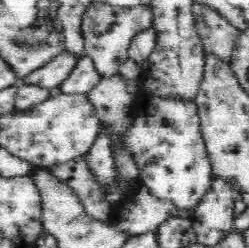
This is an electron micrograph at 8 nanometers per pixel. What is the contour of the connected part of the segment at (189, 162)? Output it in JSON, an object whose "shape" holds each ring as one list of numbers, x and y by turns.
{"shape":[[139,85,135,101,129,108,129,120,124,133,117,139,118,149,128,155,136,166,139,185,144,186,150,195,171,202,174,207,193,211,212,191,215,182,212,164,206,149,202,122,196,98,184,98,179,95,161,96]]}

